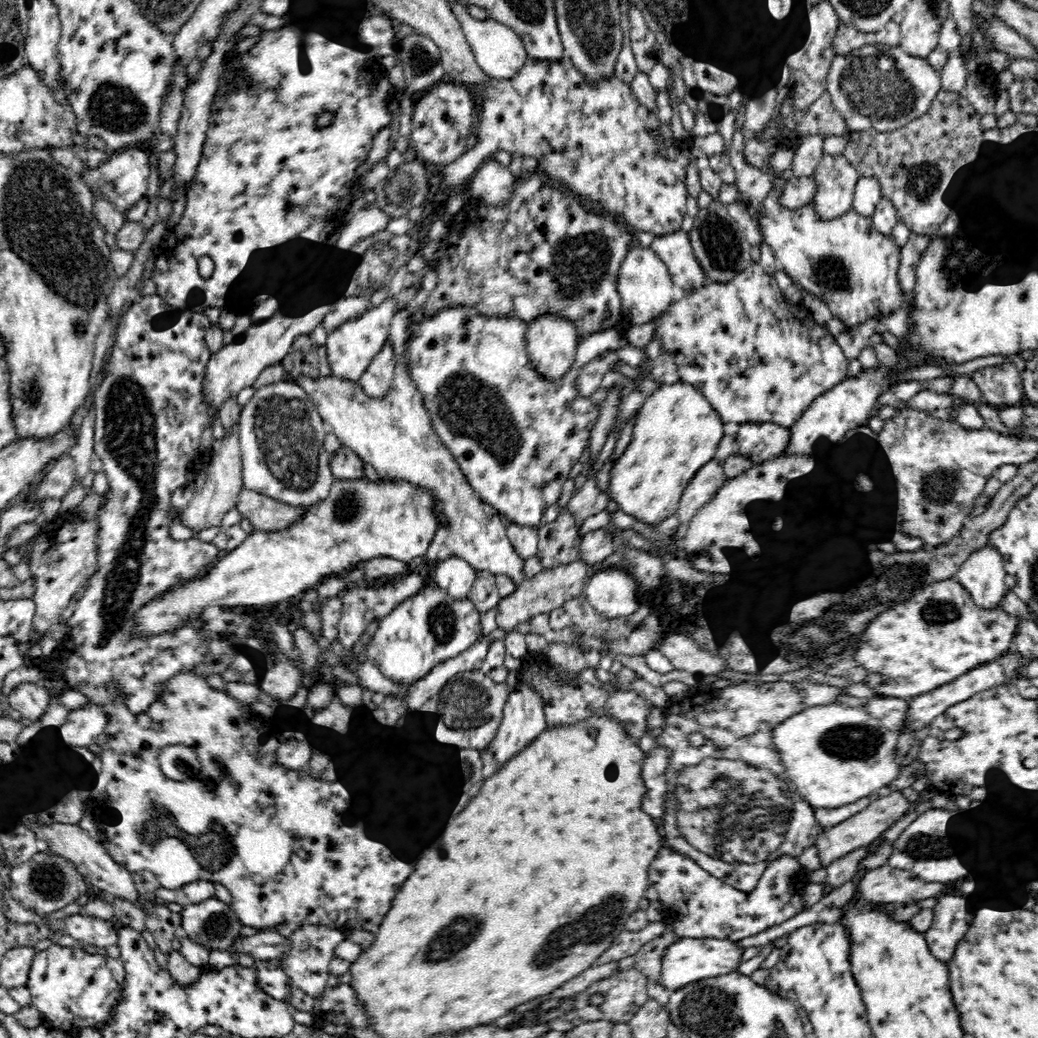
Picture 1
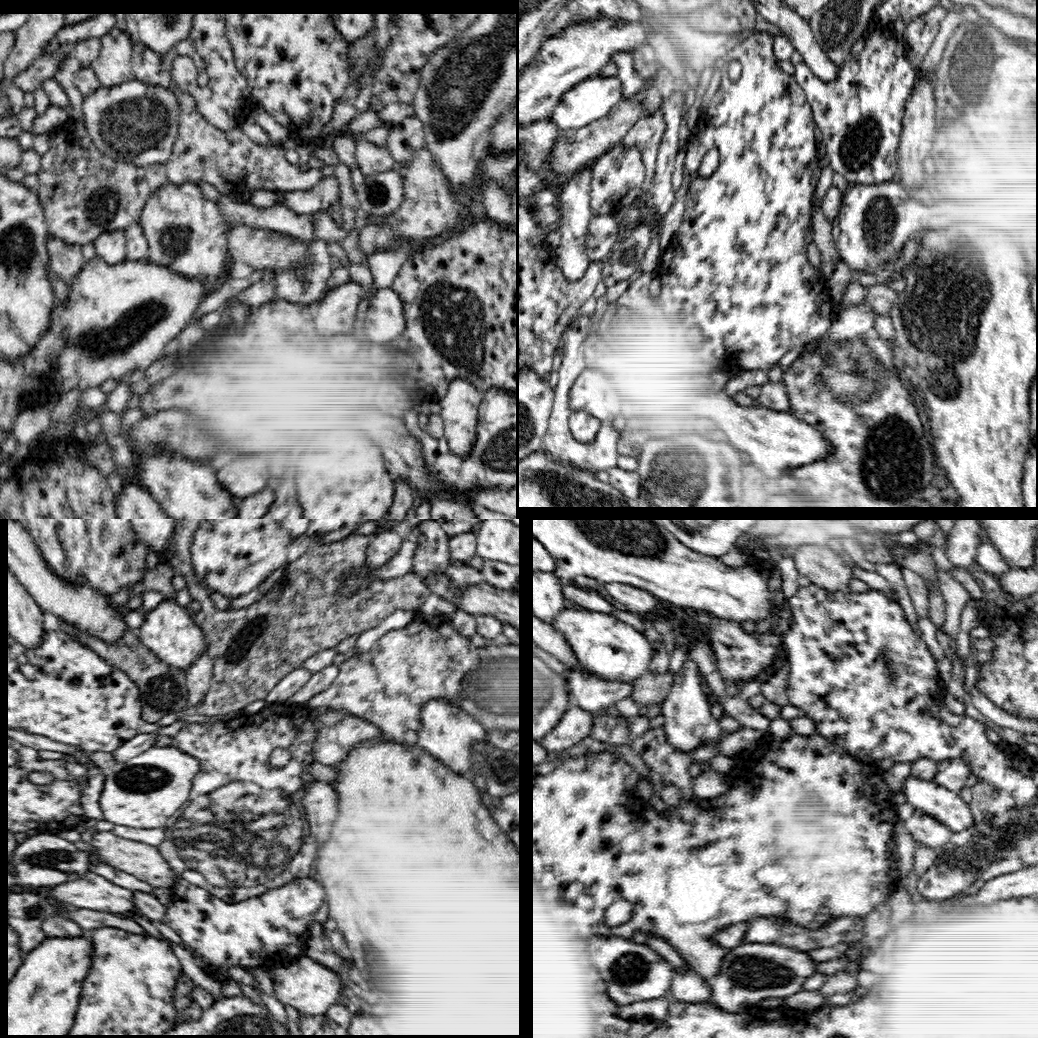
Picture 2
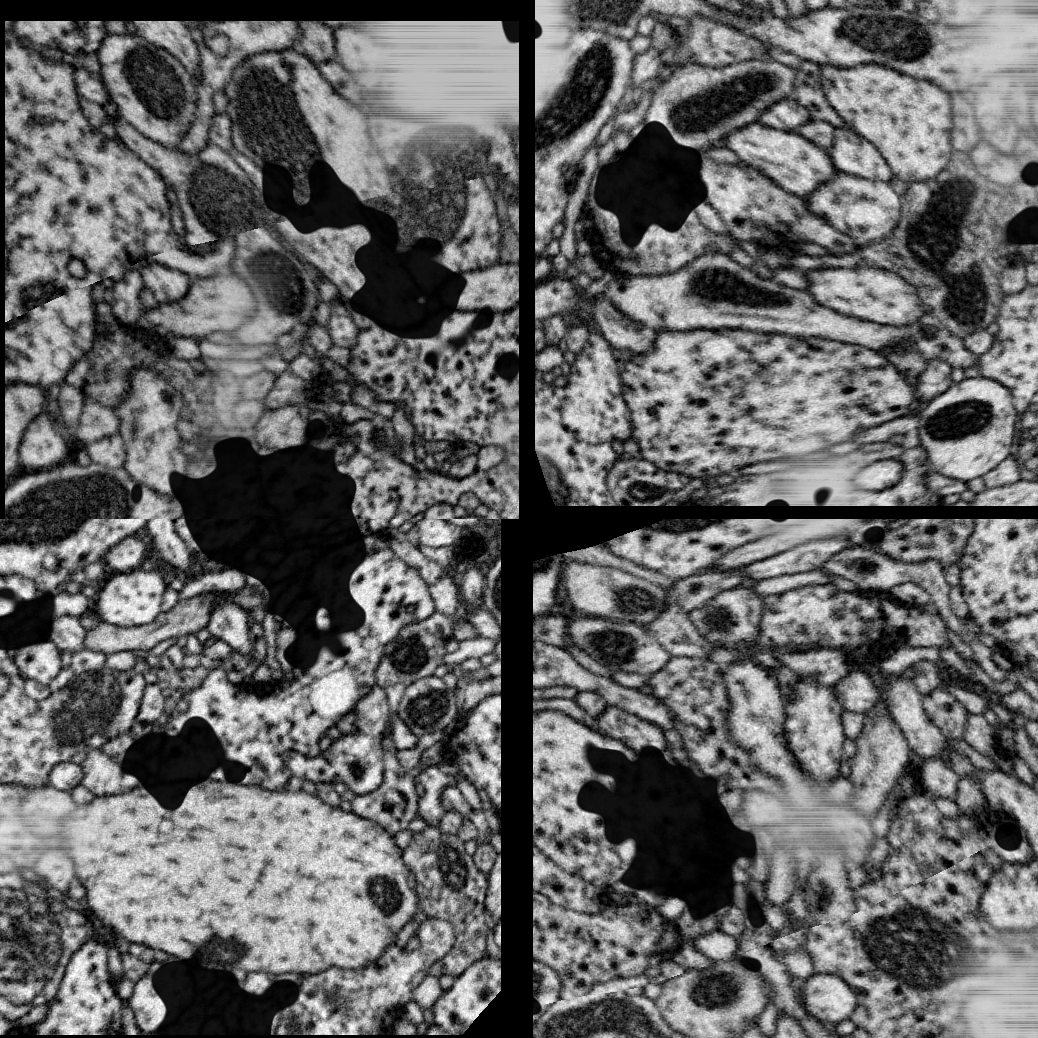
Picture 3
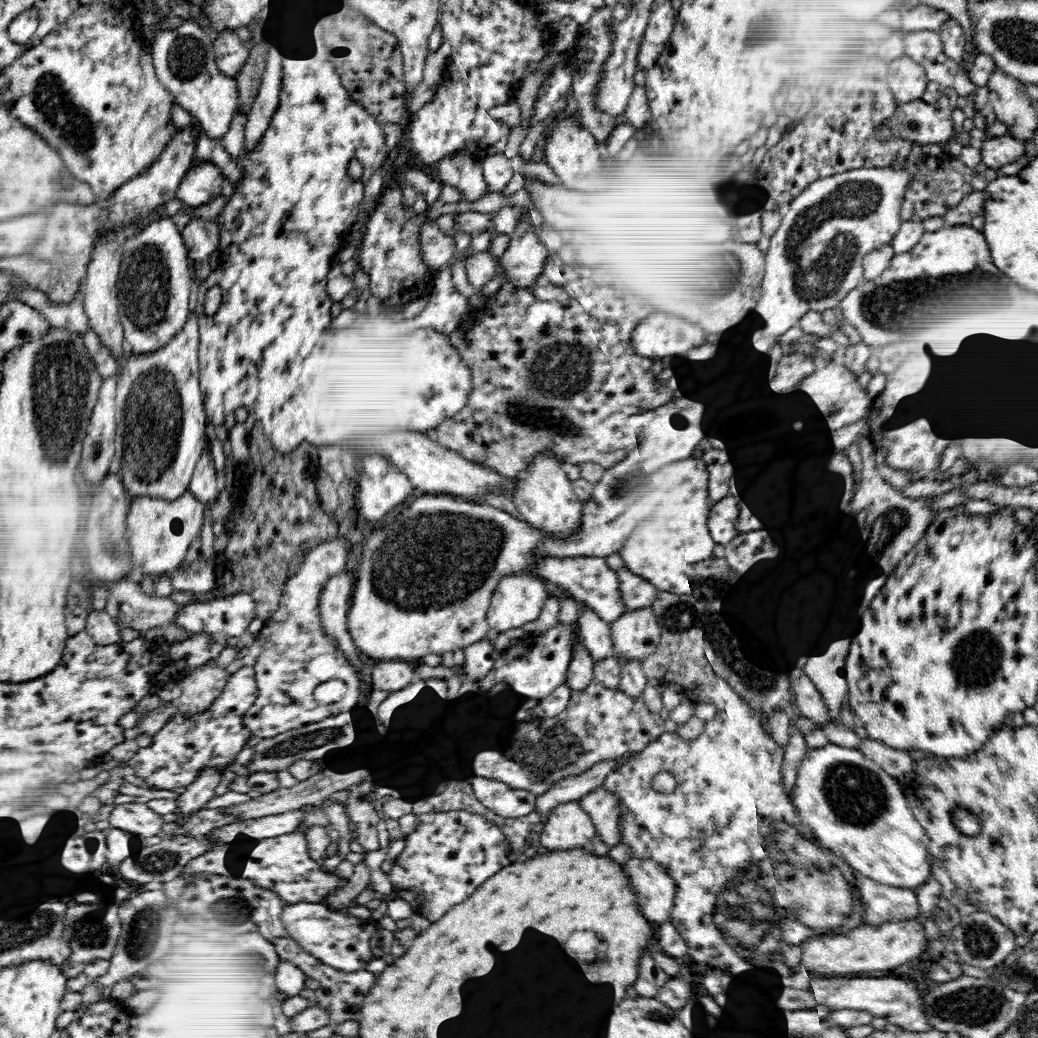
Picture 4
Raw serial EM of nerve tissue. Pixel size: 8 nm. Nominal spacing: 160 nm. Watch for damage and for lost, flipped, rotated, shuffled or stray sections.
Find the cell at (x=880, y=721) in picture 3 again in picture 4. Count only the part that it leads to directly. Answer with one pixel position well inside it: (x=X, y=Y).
(x=721, y=285)

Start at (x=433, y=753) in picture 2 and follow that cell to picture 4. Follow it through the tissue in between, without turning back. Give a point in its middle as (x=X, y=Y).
(x=567, y=826)

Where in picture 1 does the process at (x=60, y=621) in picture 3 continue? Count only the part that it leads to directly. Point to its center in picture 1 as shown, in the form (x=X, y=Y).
(x=456, y=578)

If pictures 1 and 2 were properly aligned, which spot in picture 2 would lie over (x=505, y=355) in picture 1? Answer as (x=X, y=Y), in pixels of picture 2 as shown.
(x=490, y=403)

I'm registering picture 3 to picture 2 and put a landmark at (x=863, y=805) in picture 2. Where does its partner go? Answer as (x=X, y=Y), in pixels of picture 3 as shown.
(x=381, y=552)

